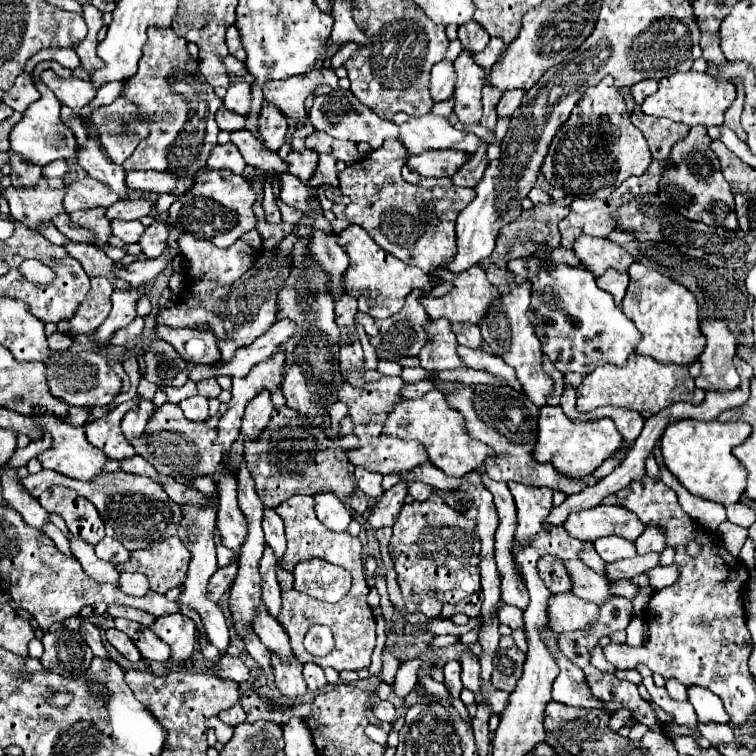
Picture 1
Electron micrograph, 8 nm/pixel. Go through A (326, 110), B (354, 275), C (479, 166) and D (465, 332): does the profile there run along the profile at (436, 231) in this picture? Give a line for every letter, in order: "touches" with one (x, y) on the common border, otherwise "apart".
A: touches (385, 142)
B: touches (388, 251)
C: touches (463, 186)
D: apart

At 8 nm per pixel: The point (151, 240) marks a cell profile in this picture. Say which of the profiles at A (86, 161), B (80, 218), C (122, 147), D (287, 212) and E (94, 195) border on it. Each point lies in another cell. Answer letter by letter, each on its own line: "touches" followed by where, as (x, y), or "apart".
A: apart
B: apart
C: apart
D: apart
E: apart

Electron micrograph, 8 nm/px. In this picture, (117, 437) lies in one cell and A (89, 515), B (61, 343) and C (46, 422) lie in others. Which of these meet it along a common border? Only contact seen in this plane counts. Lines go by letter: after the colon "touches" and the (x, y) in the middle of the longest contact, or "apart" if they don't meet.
A: apart
B: apart
C: touches (95, 445)

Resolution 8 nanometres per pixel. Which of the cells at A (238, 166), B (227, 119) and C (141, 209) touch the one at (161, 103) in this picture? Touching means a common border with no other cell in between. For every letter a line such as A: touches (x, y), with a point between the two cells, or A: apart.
A: touches (210, 155)
B: touches (215, 119)
C: apart

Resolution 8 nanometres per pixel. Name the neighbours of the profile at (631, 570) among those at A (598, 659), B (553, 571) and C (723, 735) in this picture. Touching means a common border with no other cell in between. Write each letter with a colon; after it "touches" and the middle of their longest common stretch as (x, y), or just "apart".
A: apart
B: apart
C: apart

